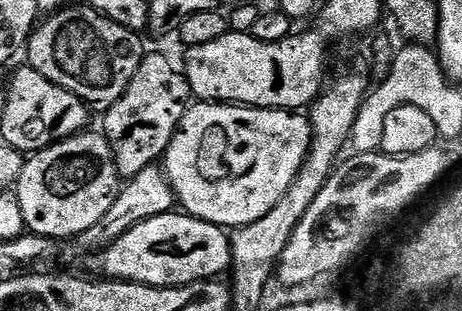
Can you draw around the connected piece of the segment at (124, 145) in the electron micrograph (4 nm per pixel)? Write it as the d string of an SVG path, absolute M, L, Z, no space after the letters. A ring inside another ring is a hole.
M147 53L124 96L105 111L104 133L123 179L134 178L136 172L155 165L165 155L180 120L184 120L191 105L192 95L185 73L179 67L177 70L164 55Z

